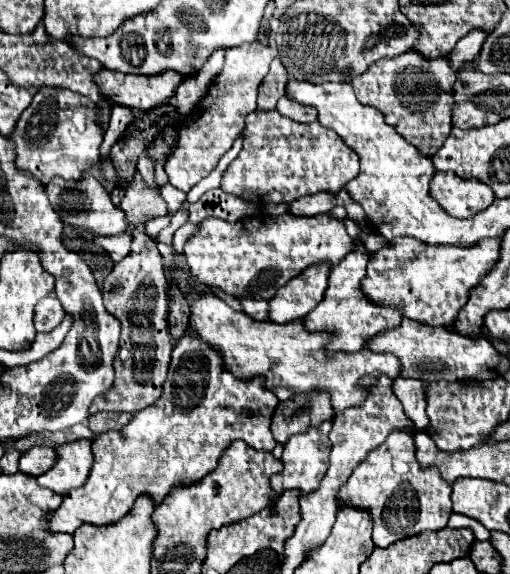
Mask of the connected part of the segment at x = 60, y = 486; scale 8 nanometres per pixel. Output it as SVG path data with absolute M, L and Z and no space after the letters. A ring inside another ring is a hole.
M76 440L56 448L58 464L50 472L38 476L38 484L54 490L56 494L66 494L68 490L85 484L92 468L90 440Z

